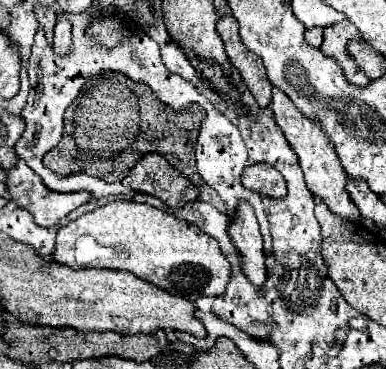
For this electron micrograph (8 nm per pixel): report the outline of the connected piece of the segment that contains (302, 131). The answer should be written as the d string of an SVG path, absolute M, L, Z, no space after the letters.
M273 89L271 109L275 113L275 123L281 127L285 139L289 141L289 145L295 149L295 153L299 157L301 169L305 173L307 189L317 199L321 199L329 207L331 213L335 213L335 215L339 215L341 219L347 219L347 221L359 221L359 217L361 217L359 209L355 207L355 203L351 203L351 197L347 195L347 173L343 171L339 159L335 157L333 145L323 135L323 131L319 129L319 125L313 123L311 119L307 119L281 89Z

